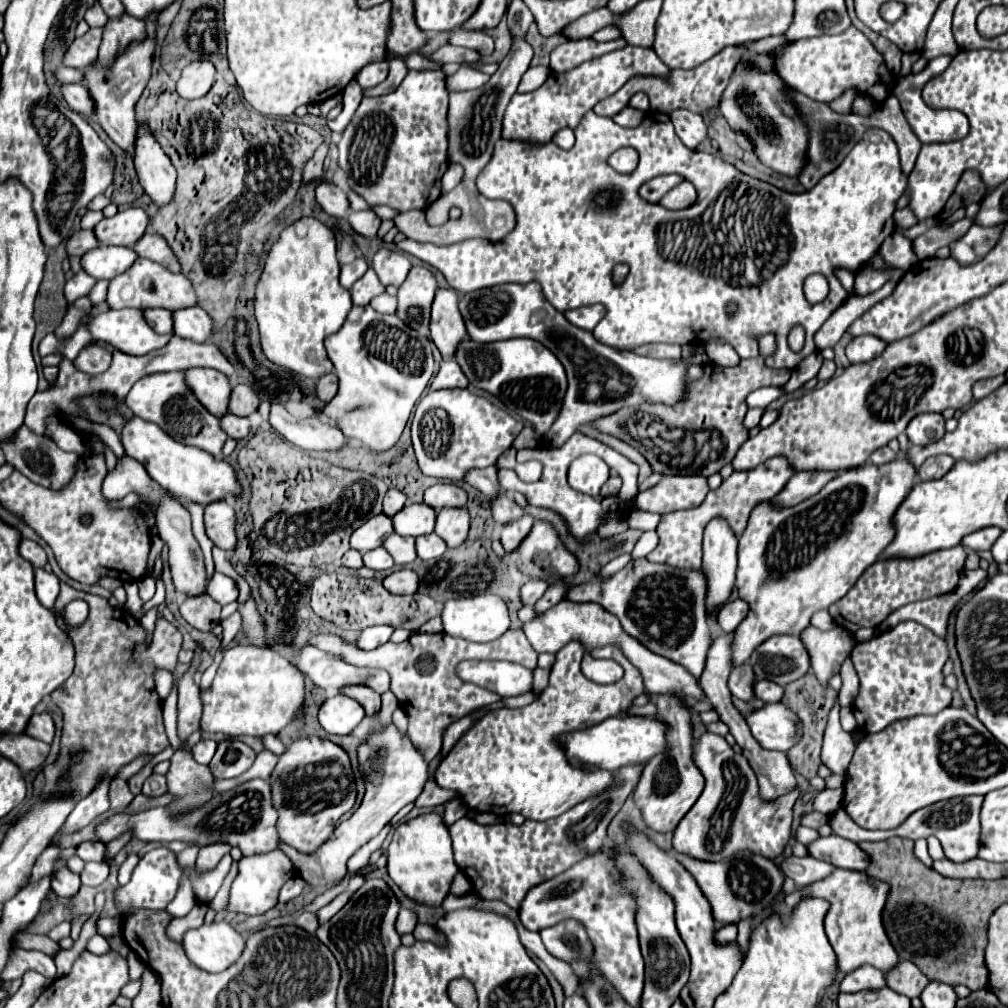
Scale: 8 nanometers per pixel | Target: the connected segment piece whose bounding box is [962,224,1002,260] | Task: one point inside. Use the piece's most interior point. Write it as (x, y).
(981, 239)

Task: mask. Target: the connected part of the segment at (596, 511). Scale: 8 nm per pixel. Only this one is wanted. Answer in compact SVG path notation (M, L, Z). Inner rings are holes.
M580 432L572 434L560 448L552 448L548 442L540 442L540 446L536 446L536 448L522 448L522 450L518 450L518 454L516 454L516 460L518 460L518 462L526 462L526 460L538 460L538 462L542 462L542 466L544 466L542 478L540 478L538 482L526 484L526 482L522 482L522 480L516 476L514 470L500 470L500 472L498 472L500 488L504 488L506 492L514 492L514 490L522 492L532 506L544 506L544 508L556 510L558 514L562 514L562 516L566 518L566 522L568 522L568 526L570 526L570 532L572 532L574 536L584 536L584 534L596 530L596 528L602 524L604 512L602 512L602 508L600 508L598 502L594 502L590 496L582 496L580 492L572 490L570 484L568 484L568 480L566 480L568 466L572 464L572 460L576 460L576 458L582 456L582 454L596 454L596 456L600 456L612 470L616 468L616 472L620 474L620 478L622 478L622 482L624 482L624 484L622 484L622 496L620 496L620 498L622 498L624 502L634 500L634 496L636 496L636 492L638 492L638 486L636 486L638 466L636 466L632 460L628 460L626 456L622 456L620 452L616 452L614 448L602 444L602 442L596 440L596 438L590 438L590 436L586 436L586 434L580 434Z

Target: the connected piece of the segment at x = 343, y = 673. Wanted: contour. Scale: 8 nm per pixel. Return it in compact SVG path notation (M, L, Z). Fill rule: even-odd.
M310 644L294 652L292 664L324 690L340 690L344 684L366 684L374 688L378 694L390 690L388 672L350 666L342 662L338 656L322 652Z

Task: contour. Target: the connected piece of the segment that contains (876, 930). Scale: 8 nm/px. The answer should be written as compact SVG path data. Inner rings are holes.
M836 868L828 878L810 884L806 888L800 888L786 896L784 904L786 908L794 908L802 896L818 896L830 902L830 910L826 914L826 936L836 952L838 968L842 972L852 972L864 964L870 964L874 968L880 968L882 972L892 970L900 958L896 956L896 950L892 948L884 924L882 924L882 912L884 904L888 900L888 884L880 880L872 880L866 872L856 872L856 870L844 870Z

